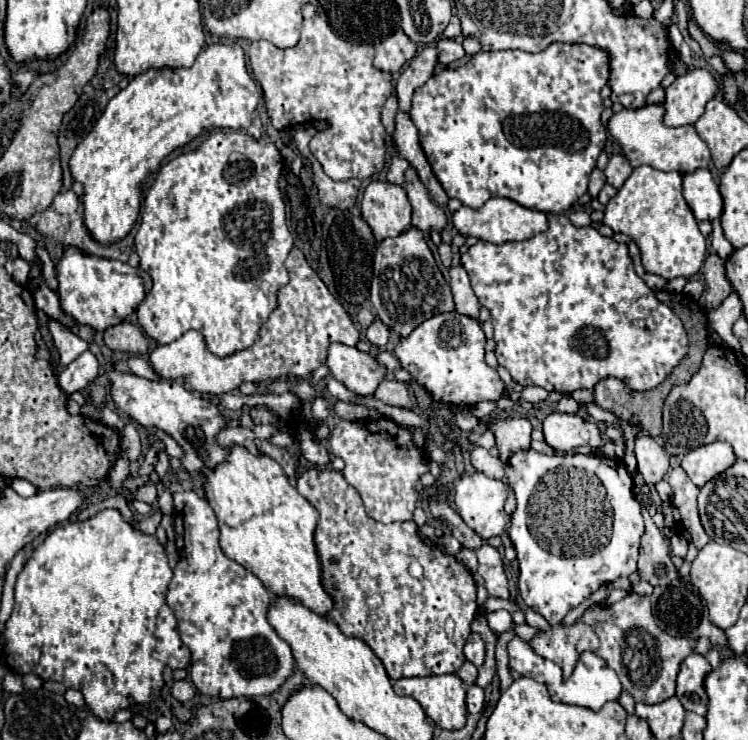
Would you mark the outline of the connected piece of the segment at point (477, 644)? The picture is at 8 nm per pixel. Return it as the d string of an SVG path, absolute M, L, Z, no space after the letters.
M472 632L466 640L466 646L464 646L464 656L466 660L470 660L474 666L482 666L484 662L484 642L480 638L480 634Z

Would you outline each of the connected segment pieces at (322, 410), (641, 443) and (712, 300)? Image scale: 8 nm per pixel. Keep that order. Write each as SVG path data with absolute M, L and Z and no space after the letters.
M316 398L316 400L314 400L312 414L314 414L314 418L316 418L318 422L324 422L324 420L326 420L326 416L330 414L330 410L328 410L328 404L326 404L324 398Z
M652 436L636 438L634 456L638 460L638 472L648 484L658 484L668 472L668 454L656 444Z
M708 254L704 262L704 296L702 304L706 310L720 306L720 302L732 292L732 286L726 278L724 260L718 254Z

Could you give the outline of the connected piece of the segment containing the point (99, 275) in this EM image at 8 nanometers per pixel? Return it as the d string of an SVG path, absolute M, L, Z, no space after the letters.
M74 246L64 248L64 254L56 264L56 278L62 310L76 322L88 324L100 332L104 332L108 326L120 324L128 314L132 314L152 288L152 280L144 270L132 268L120 260L84 254Z

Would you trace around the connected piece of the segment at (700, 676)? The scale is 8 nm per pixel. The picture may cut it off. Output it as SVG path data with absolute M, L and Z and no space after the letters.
M690 654L680 668L678 674L678 700L682 702L684 710L696 712L700 716L706 714L706 690L704 678L710 674L710 662L700 654Z

